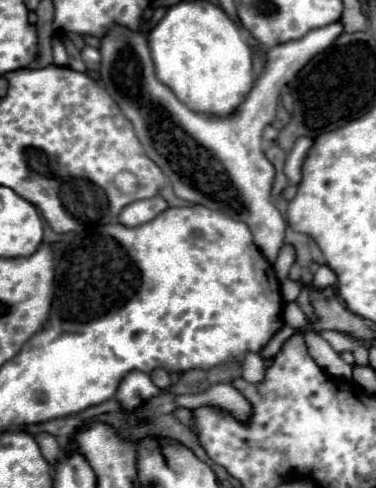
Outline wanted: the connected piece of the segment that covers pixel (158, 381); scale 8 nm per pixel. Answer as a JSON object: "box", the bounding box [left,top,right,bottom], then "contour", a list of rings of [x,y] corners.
{"box":[150,368,170,390],"contour":[[[158,368],[158,370],[154,370],[152,374],[150,374],[150,378],[152,378],[152,382],[158,386],[158,388],[162,388],[162,390],[166,390],[166,388],[170,388],[170,374],[164,370],[164,368]]]}

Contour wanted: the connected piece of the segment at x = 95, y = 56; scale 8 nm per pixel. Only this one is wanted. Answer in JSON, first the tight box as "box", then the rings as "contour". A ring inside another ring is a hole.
{"box":[82,46,100,70],"contour":[[[86,46],[84,50],[82,50],[82,60],[84,60],[84,64],[88,66],[88,70],[98,70],[98,66],[100,66],[100,52],[96,50],[96,48],[90,48],[90,46]]]}

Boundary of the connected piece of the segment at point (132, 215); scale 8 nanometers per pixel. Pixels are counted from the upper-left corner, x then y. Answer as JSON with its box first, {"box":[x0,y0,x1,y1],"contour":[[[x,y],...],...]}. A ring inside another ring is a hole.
{"box":[118,196,168,226],"contour":[[[162,196],[146,198],[146,200],[136,200],[128,204],[122,214],[118,216],[118,222],[124,226],[140,226],[150,220],[154,220],[158,214],[162,214],[168,208],[168,202]]]}

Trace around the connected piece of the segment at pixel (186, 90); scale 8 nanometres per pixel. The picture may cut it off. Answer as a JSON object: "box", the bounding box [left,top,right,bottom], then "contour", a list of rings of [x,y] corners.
{"box":[148,2,254,118],"contour":[[[208,2],[172,6],[148,36],[156,76],[194,112],[226,118],[244,102],[254,84],[252,52],[222,8]]]}

